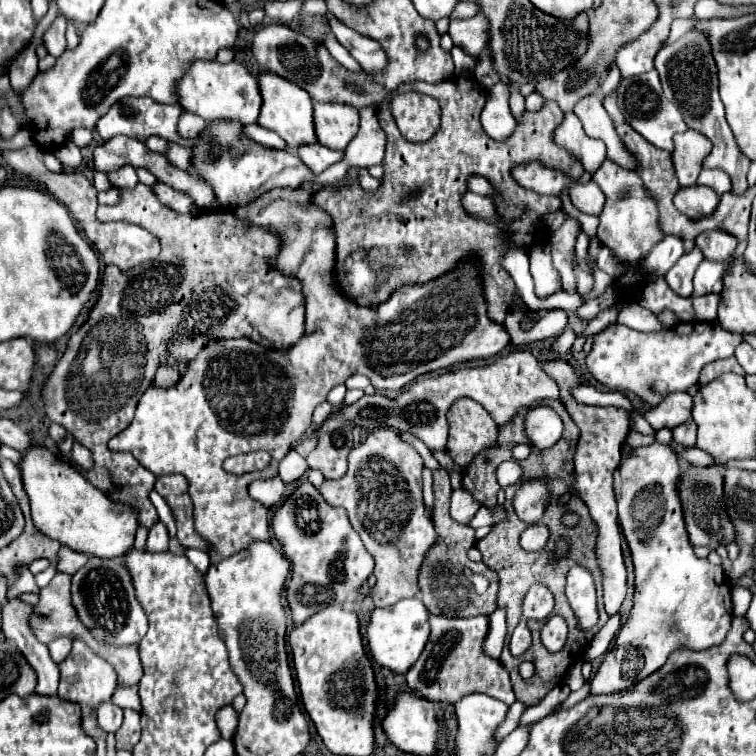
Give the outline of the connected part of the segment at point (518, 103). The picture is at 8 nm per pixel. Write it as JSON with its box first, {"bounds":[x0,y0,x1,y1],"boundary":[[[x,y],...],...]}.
{"bounds":[510,82,524,118],"boundary":[[[510,82],[510,108],[512,108],[514,118],[518,118],[524,112],[524,96],[520,94],[518,86],[512,82]]]}

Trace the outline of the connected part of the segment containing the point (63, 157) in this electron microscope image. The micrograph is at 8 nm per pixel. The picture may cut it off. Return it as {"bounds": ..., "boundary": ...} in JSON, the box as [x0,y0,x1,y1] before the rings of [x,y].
{"bounds":[54,140,82,168],"boundary":[[[68,140],[64,146],[60,146],[58,152],[54,152],[54,156],[56,156],[66,168],[78,168],[78,164],[82,162],[80,148],[76,148],[76,146],[72,144],[72,140]]]}

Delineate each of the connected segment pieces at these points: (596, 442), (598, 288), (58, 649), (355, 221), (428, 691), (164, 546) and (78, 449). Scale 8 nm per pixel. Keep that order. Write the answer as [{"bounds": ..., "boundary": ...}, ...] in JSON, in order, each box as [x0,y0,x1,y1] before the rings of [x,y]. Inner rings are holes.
[{"bounds":[542,360,630,616],"boundary":[[[550,360],[542,366],[548,376],[554,376],[554,380],[560,386],[562,392],[562,404],[566,406],[568,414],[580,428],[580,442],[578,450],[574,456],[574,470],[576,470],[576,490],[590,508],[590,516],[598,526],[598,544],[596,544],[596,554],[602,566],[602,576],[604,576],[604,610],[608,616],[618,614],[626,590],[628,590],[628,570],[624,564],[622,556],[622,536],[620,536],[620,524],[618,524],[618,512],[616,512],[616,498],[614,498],[614,488],[612,488],[612,474],[620,464],[620,448],[628,436],[630,430],[630,420],[628,412],[622,408],[598,408],[598,406],[584,406],[578,404],[570,396],[570,388],[578,386],[578,378],[574,374],[574,368],[568,362],[562,360]]]},{"bounds":[582,268,611,302],"boundary":[[[596,268],[593,274],[594,278],[594,287],[590,293],[582,295],[582,298],[585,302],[601,296],[606,288],[611,285],[611,277],[604,271]]]},{"bounds":[48,638,72,664],"boundary":[[[58,638],[58,640],[52,640],[52,642],[48,644],[50,658],[52,658],[56,664],[60,664],[60,662],[68,656],[70,646],[72,646],[72,640],[70,640],[70,638]]]},{"bounds":[312,74,584,324],"boundary":[[[460,74],[436,84],[422,80],[406,82],[400,84],[396,92],[404,94],[410,90],[436,96],[442,106],[442,124],[432,140],[416,144],[404,140],[390,114],[390,106],[384,102],[378,108],[378,120],[388,138],[382,186],[376,192],[366,192],[356,184],[334,188],[328,186],[314,194],[312,202],[332,216],[336,234],[334,276],[338,290],[354,304],[372,308],[398,292],[398,288],[408,284],[428,284],[430,280],[454,270],[462,258],[472,256],[478,262],[488,316],[490,320],[502,324],[514,296],[518,296],[510,274],[500,268],[504,250],[502,234],[510,244],[528,250],[530,244],[542,240],[546,234],[542,218],[548,212],[562,208],[562,202],[556,196],[540,196],[520,188],[512,180],[512,166],[538,160],[550,168],[564,170],[568,176],[580,178],[584,174],[582,164],[578,164],[574,156],[566,152],[566,148],[558,148],[558,144],[554,144],[554,128],[562,124],[564,114],[556,102],[548,100],[540,112],[526,110],[516,122],[514,134],[504,142],[496,142],[480,124],[484,92],[472,76]],[[470,174],[486,176],[502,192],[502,196],[494,198],[494,202],[498,212],[508,222],[506,230],[476,220],[462,208],[460,198],[466,192],[466,180]],[[410,194],[416,196],[406,200]],[[508,200],[518,204],[518,212],[508,214]]]},{"bounds":[406,616,516,706],"boundary":[[[430,616],[430,626],[432,626],[430,640],[418,662],[406,674],[408,686],[418,696],[432,702],[456,704],[462,696],[480,692],[496,700],[502,700],[508,706],[516,702],[506,668],[498,660],[484,654],[482,648],[488,632],[488,616],[474,616],[474,618]]]},{"bounds":[146,520,168,552],"boundary":[[[160,520],[154,524],[154,528],[150,528],[146,548],[150,552],[166,552],[168,550],[168,530]]]},{"bounds":[72,444,92,470],"boundary":[[[74,444],[74,448],[72,448],[72,460],[76,460],[76,464],[80,464],[82,468],[86,468],[86,470],[90,470],[92,468],[92,454],[90,454],[90,450],[88,448],[84,448],[82,444]]]}]

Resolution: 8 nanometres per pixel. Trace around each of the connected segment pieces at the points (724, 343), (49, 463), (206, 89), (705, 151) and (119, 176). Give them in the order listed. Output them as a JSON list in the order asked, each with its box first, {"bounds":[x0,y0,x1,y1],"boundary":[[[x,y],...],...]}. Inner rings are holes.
[{"bounds":[588,322,742,406],"boundary":[[[680,322],[678,326],[662,332],[638,332],[622,324],[610,324],[606,330],[594,334],[592,350],[588,354],[588,372],[600,384],[618,392],[636,394],[646,406],[658,406],[670,392],[684,392],[690,386],[698,384],[700,370],[714,360],[730,358],[734,348],[742,342],[742,334],[724,330],[718,322]],[[646,396],[654,396],[654,402],[648,402]]]},{"bounds":[20,446,138,558],"boundary":[[[36,446],[24,454],[20,464],[24,488],[30,496],[34,526],[76,552],[94,554],[98,558],[126,556],[134,546],[138,512],[134,512],[130,504],[114,504],[114,500],[78,474],[76,468],[54,454],[56,452],[44,446]]]},{"bounds":[178,60,262,126],"boundary":[[[232,60],[228,64],[218,62],[196,62],[190,72],[178,84],[180,106],[188,112],[202,116],[206,122],[212,120],[238,120],[242,126],[254,124],[260,114],[262,96],[258,88],[258,78],[246,70],[240,62]]]},{"bounds":[672,130,712,186],"boundary":[[[686,130],[674,136],[676,150],[672,152],[672,162],[680,186],[694,186],[698,174],[702,172],[702,162],[710,154],[712,144],[696,130]]]},{"bounds":[108,166,138,188],"boundary":[[[124,166],[116,172],[110,172],[108,176],[110,176],[112,186],[118,186],[118,188],[134,188],[138,184],[138,176],[132,166]]]}]

